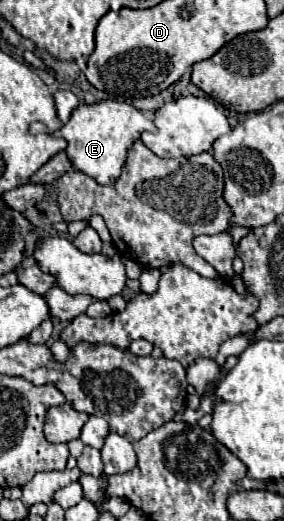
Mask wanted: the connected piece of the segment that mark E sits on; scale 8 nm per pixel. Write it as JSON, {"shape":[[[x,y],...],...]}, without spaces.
{"shape":[[[101,100],[95,104],[79,104],[69,122],[51,134],[67,140],[65,152],[79,172],[91,176],[99,184],[113,184],[121,174],[129,146],[145,130],[155,130],[155,126],[137,108],[117,100]]]}

